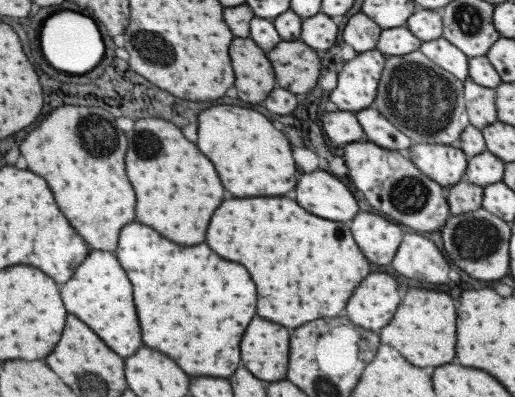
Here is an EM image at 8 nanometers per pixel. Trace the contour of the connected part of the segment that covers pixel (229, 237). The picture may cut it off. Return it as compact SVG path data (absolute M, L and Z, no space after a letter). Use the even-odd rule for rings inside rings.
M247 197L223 201L209 221L205 243L219 257L235 261L249 271L257 287L255 313L283 327L299 327L305 321L313 321L313 315L315 319L335 317L345 307L345 301L359 281L369 275L369 263L353 243L345 223L327 223L325 219L313 217L295 201L285 197Z

